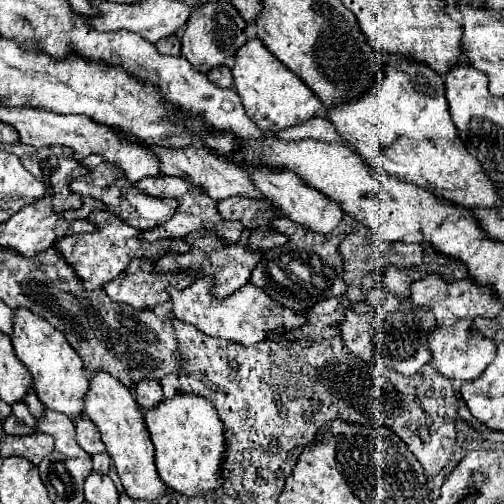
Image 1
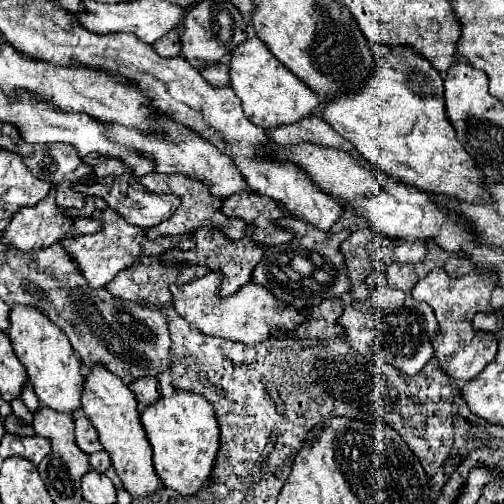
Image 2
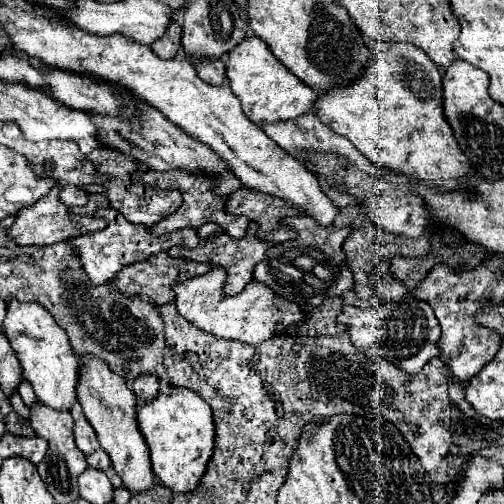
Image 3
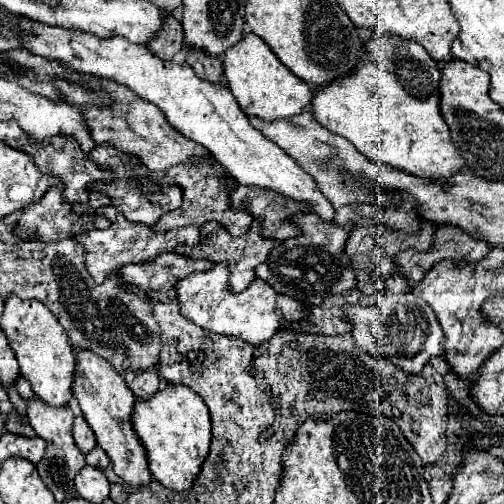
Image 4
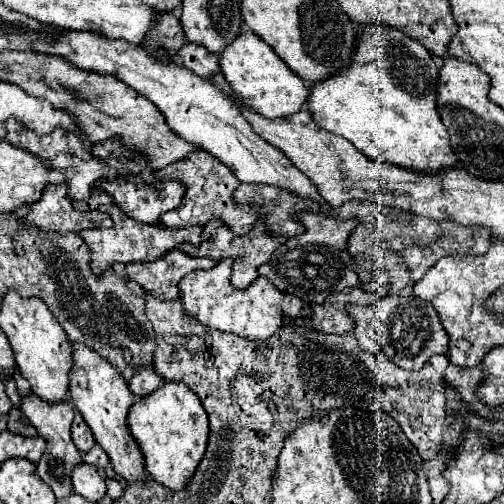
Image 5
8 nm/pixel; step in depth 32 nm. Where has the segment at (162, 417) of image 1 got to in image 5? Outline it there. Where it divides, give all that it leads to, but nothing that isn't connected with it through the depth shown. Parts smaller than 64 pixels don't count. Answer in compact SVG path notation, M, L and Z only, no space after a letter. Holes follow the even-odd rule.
M166 382L162 388L132 404L128 414L132 436L144 452L150 476L170 490L182 490L194 476L208 444L208 414L200 398L180 382Z

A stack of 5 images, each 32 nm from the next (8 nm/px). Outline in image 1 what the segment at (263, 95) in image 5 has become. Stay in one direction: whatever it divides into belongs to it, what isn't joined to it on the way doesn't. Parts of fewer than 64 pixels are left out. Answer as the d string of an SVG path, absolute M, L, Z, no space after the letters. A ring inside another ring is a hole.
M256 38L248 40L234 60L234 88L242 98L246 114L256 122L264 134L276 134L284 128L304 124L314 118L322 108L320 98L296 76L292 74L278 58Z

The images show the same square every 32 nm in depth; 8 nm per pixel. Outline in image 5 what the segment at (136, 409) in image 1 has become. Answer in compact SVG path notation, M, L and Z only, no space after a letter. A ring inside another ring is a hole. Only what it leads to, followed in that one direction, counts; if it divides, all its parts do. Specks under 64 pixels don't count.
M74 346L74 368L70 372L70 398L76 402L76 408L80 410L86 424L92 428L96 442L104 448L104 452L110 456L110 462L114 466L114 472L122 476L126 482L140 482L148 478L148 472L144 468L144 456L136 440L132 438L132 432L128 430L128 412L134 404L134 394L130 392L126 380L104 360L98 352L92 352L92 348Z

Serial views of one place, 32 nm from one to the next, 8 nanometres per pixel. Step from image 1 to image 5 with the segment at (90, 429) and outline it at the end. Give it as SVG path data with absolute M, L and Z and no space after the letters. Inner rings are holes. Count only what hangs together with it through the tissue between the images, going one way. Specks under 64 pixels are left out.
M76 414L76 418L74 418L74 424L72 424L72 438L74 438L76 448L78 448L82 454L86 454L86 452L96 444L92 430L88 428L88 424L84 422L84 418L82 418L80 414Z

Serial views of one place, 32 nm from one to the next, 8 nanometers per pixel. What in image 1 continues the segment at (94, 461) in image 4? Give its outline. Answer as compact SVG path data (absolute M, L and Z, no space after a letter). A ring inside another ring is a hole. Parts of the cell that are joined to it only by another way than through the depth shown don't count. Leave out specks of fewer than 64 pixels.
M106 452L94 454L92 460L94 460L94 472L98 472L98 474L108 474L108 468L110 468L110 456L108 456Z

